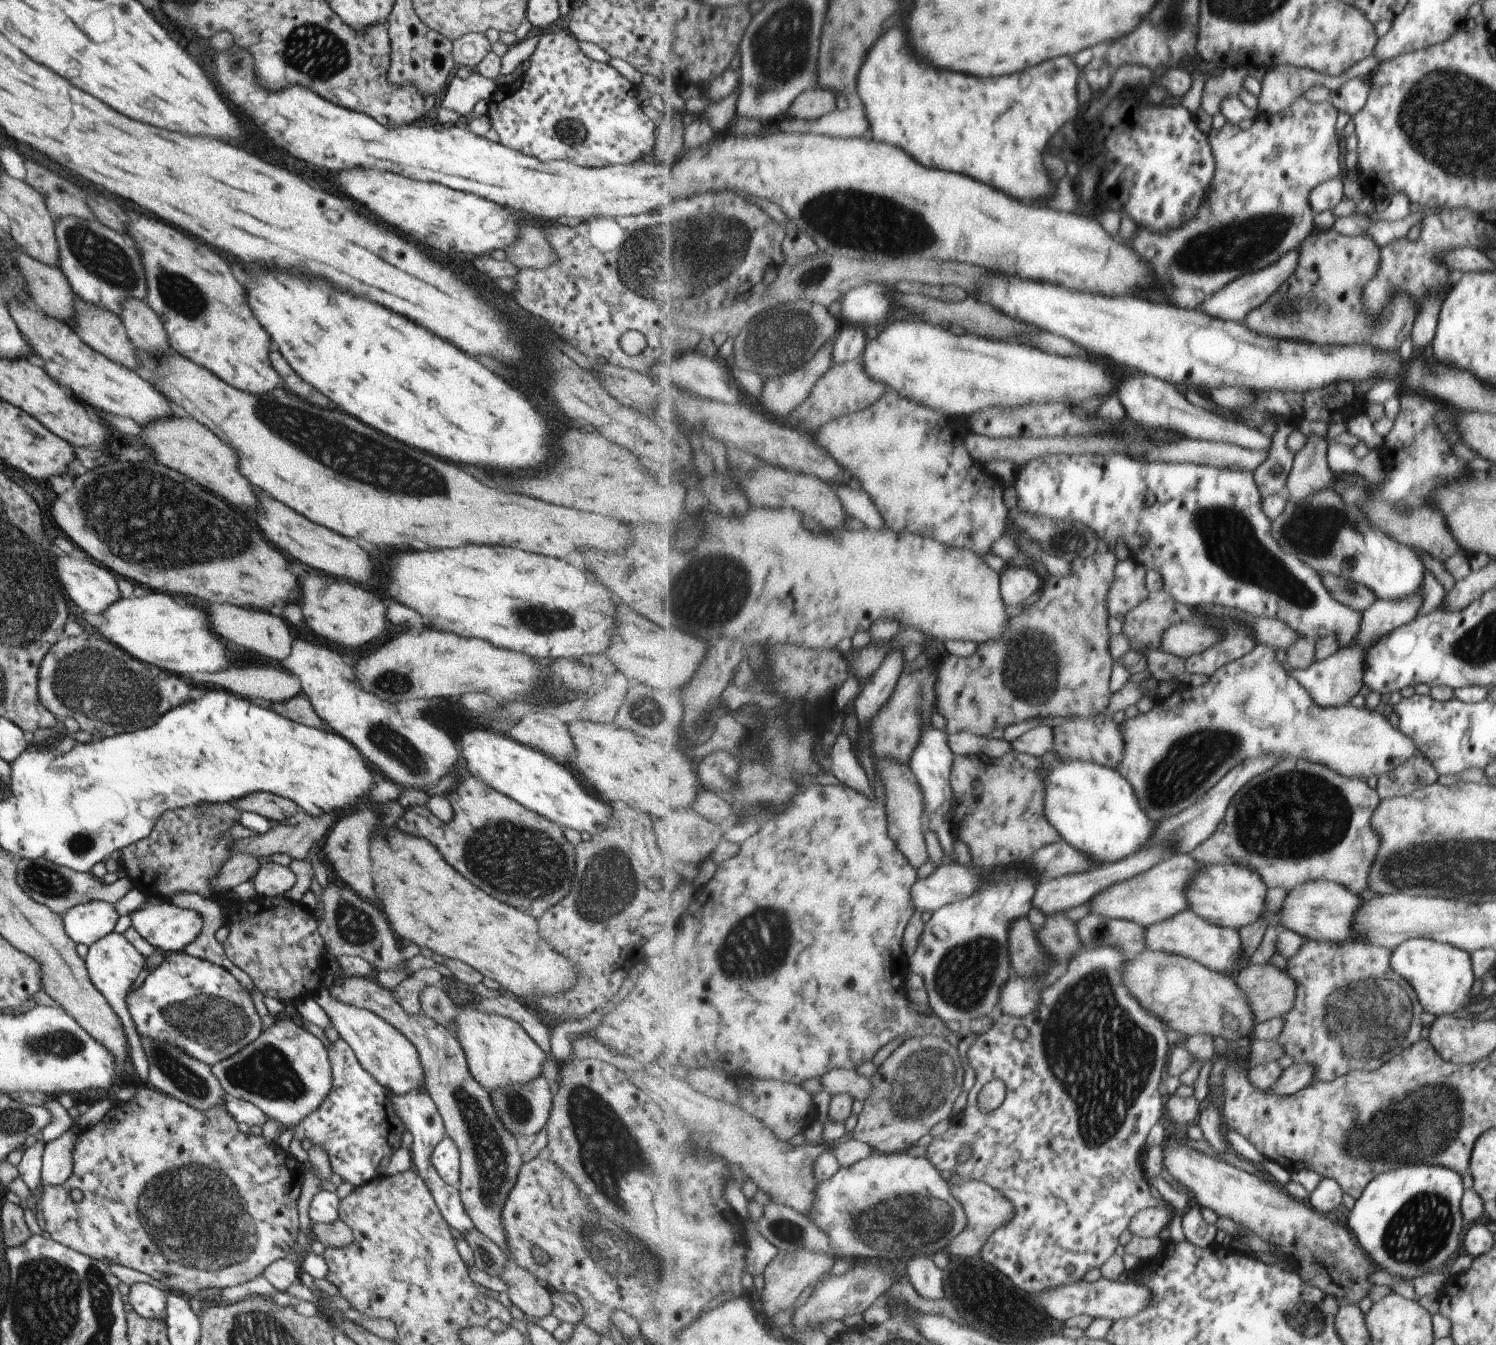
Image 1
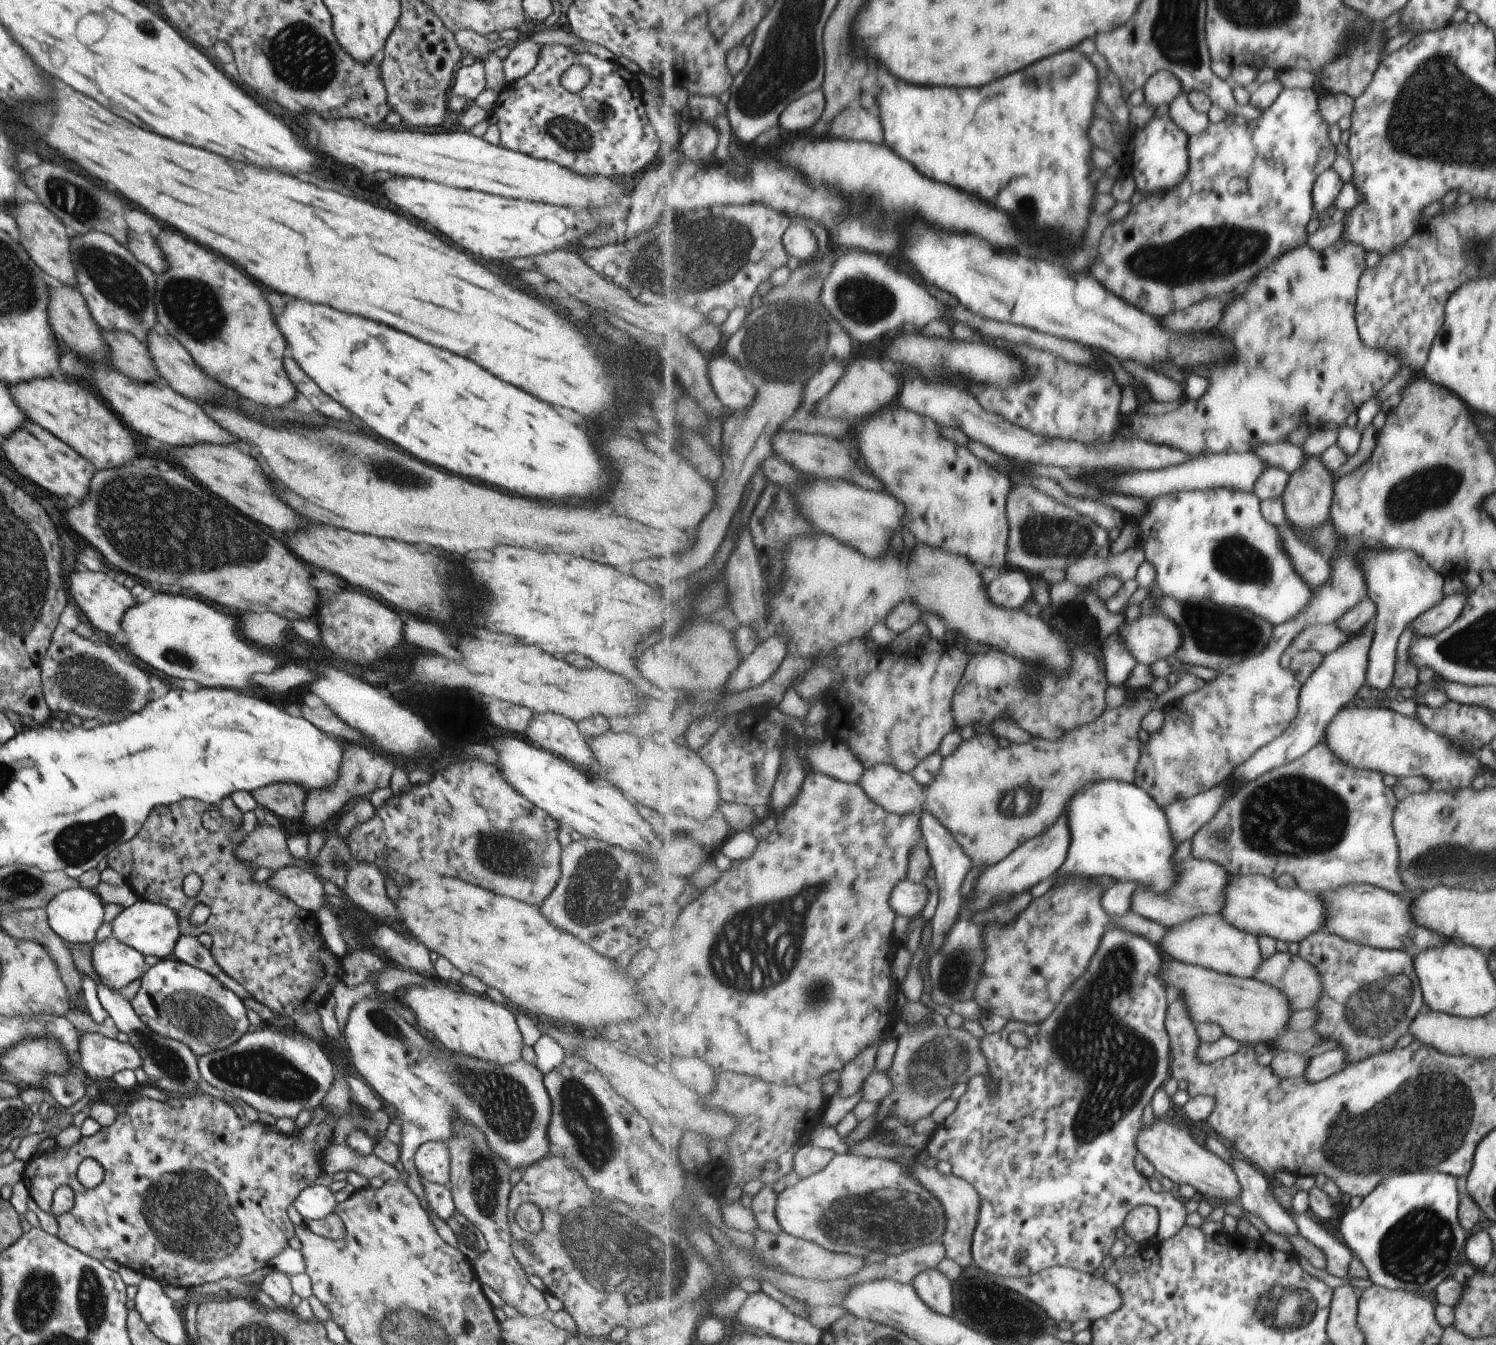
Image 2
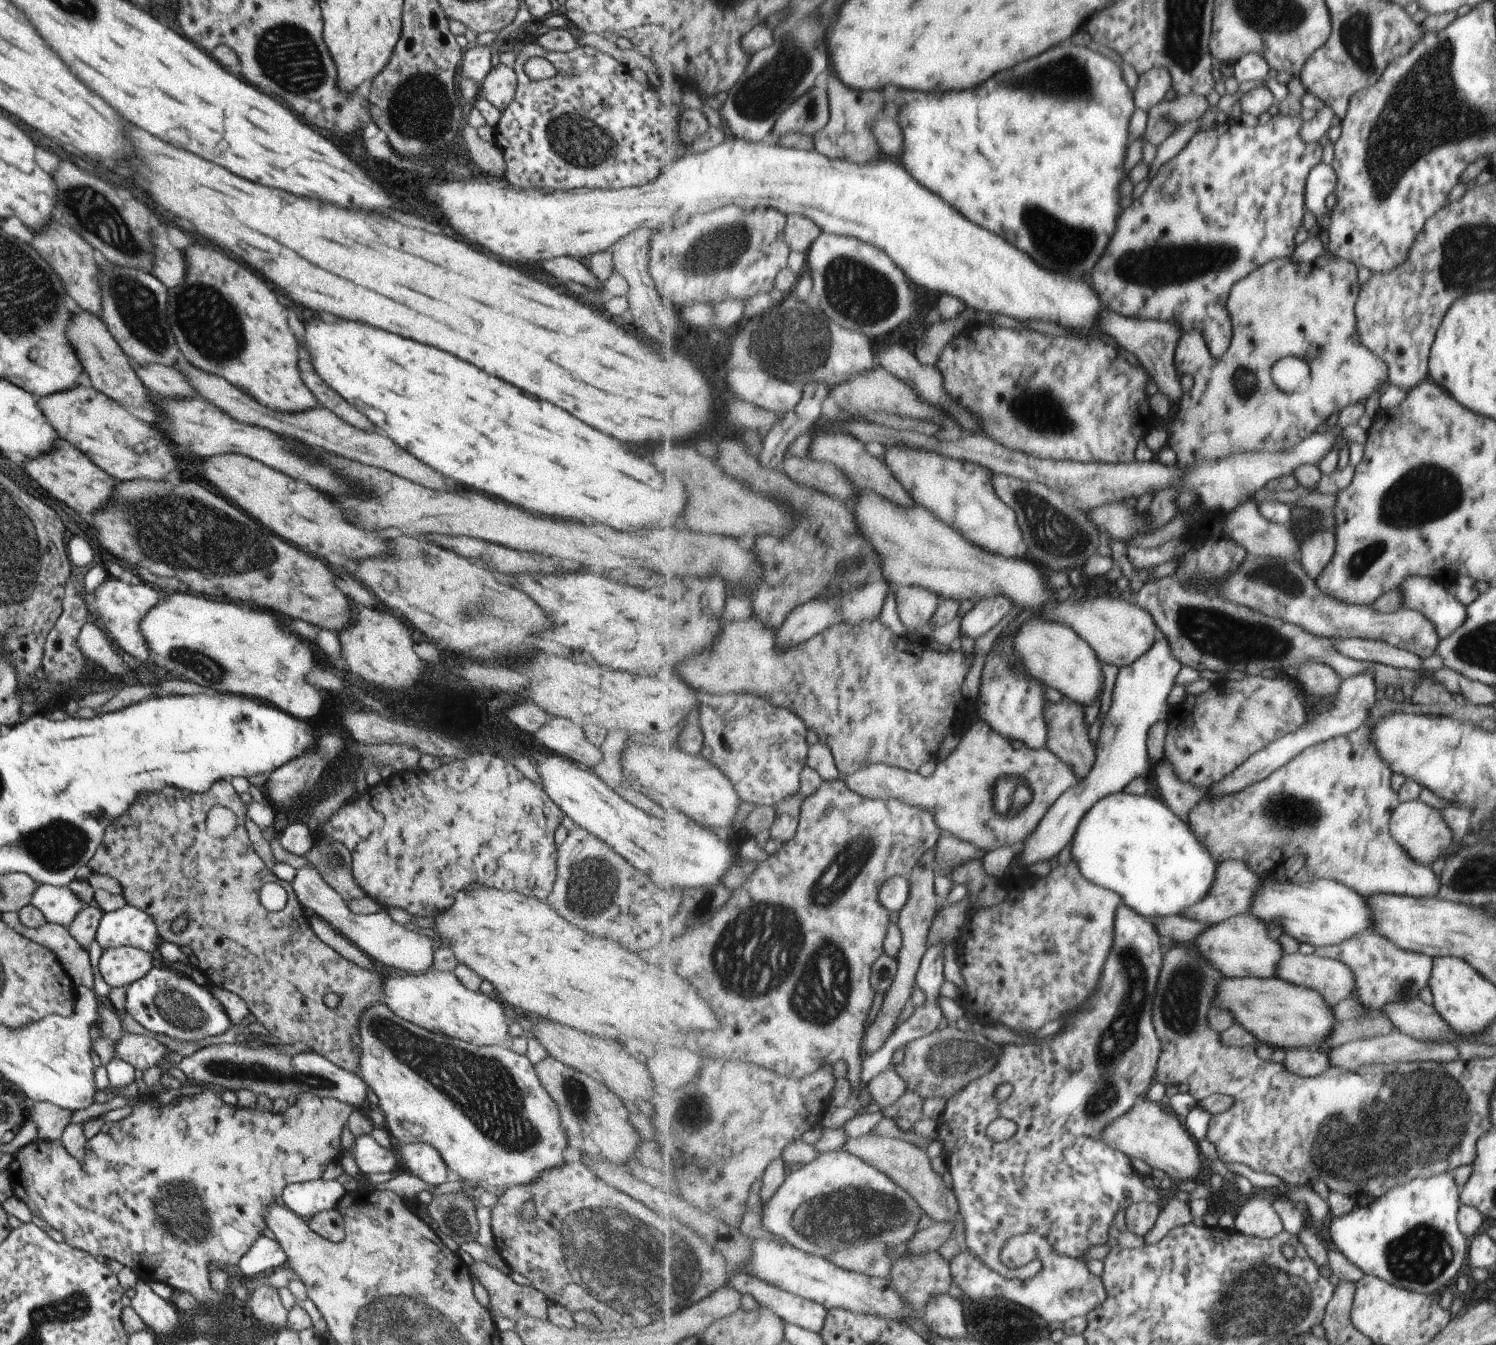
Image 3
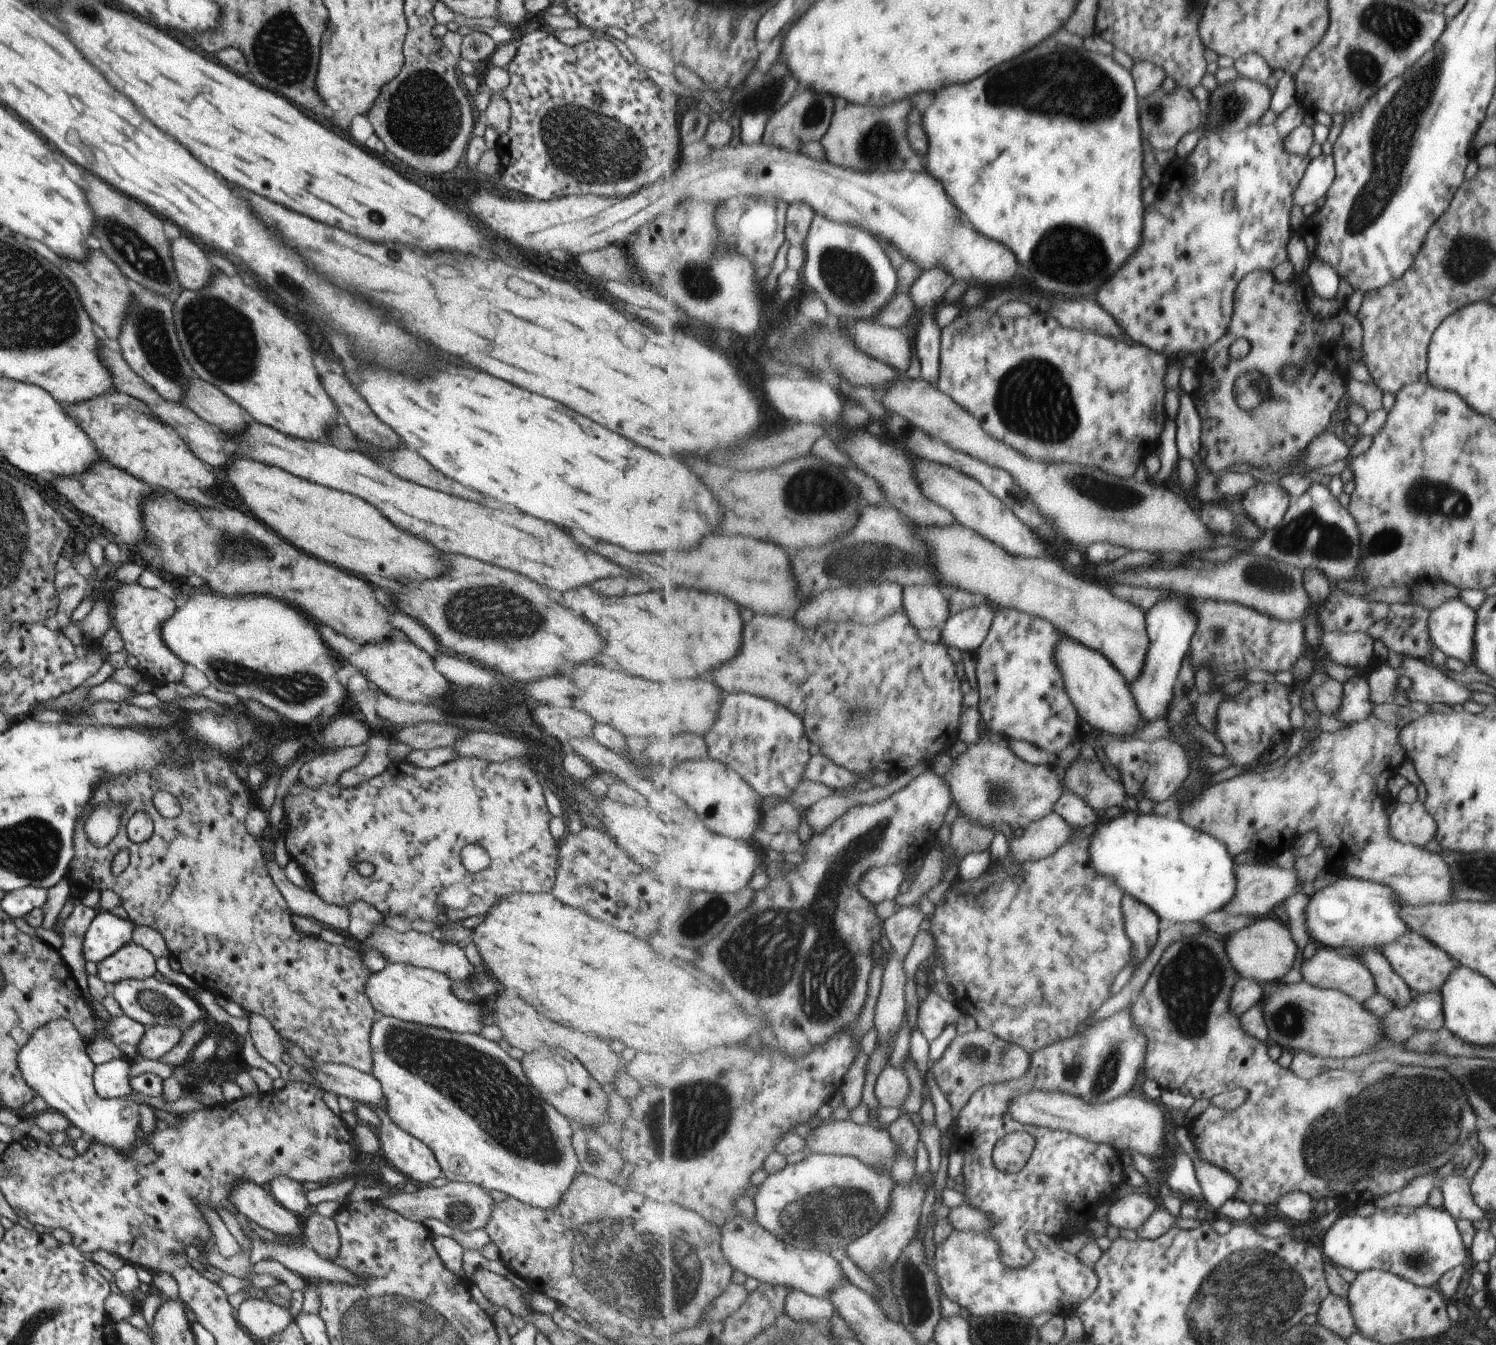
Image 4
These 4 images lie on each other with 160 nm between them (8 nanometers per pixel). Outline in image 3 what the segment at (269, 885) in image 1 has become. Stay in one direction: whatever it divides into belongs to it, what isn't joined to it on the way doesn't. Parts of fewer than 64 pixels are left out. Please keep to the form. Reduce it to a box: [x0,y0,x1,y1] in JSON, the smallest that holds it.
[291,866,436,974]

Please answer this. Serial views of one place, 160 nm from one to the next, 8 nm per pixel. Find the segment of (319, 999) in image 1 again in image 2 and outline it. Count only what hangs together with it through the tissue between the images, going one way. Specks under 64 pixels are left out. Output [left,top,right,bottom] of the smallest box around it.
[344,997,552,1213]

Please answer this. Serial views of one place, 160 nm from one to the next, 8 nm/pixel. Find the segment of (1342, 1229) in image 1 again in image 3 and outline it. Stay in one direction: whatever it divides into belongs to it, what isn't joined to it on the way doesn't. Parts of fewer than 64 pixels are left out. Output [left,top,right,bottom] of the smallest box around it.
[1100,1100,1206,1181]

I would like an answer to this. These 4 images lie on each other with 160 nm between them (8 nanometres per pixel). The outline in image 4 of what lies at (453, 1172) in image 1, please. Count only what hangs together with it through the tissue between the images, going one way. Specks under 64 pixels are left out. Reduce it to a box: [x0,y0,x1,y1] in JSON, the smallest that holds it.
[375,1106,442,1186]

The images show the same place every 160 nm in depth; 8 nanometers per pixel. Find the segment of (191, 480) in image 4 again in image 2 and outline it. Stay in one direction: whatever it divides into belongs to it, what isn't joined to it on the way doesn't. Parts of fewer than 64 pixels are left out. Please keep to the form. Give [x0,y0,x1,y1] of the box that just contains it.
[6,378,140,470]

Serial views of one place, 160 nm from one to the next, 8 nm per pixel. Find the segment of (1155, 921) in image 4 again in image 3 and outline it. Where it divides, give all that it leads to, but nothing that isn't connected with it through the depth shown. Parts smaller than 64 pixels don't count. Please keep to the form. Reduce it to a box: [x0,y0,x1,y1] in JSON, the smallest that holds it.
[939,902,1166,1279]

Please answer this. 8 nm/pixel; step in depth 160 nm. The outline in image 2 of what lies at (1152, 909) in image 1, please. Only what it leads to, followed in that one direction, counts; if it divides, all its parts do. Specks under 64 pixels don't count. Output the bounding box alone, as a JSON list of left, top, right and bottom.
[1132,854,1234,929]

